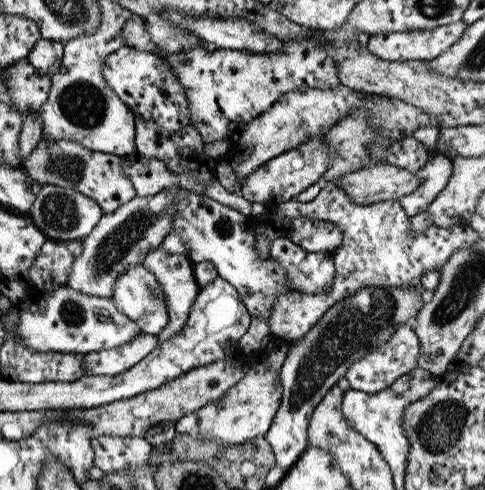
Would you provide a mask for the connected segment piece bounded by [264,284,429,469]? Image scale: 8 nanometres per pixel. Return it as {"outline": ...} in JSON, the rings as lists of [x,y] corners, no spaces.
{"outline":[[[422,284],[418,287],[392,287],[390,289],[380,287],[367,287],[351,295],[350,297],[338,301],[332,305],[331,309],[325,312],[318,323],[300,340],[295,340],[291,350],[279,370],[281,380],[280,406],[278,412],[271,420],[269,429],[264,437],[272,447],[272,452],[276,461],[276,467],[288,468],[296,464],[298,457],[308,448],[307,428],[316,406],[325,400],[326,393],[332,392],[333,384],[345,376],[348,367],[359,358],[366,356],[372,348],[378,348],[386,344],[392,334],[398,330],[400,324],[406,324],[408,328],[416,328],[416,319],[422,306],[426,304],[424,297],[429,296]]]}

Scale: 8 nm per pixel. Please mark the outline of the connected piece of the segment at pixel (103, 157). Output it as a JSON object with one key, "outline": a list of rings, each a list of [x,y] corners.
{"outline":[[[42,137],[34,147],[31,157],[22,164],[22,168],[32,180],[42,185],[54,185],[72,188],[84,196],[95,200],[103,210],[103,214],[112,214],[120,205],[135,197],[136,191],[130,179],[121,168],[122,156],[96,152],[84,148],[81,144],[68,139],[50,140]]]}

